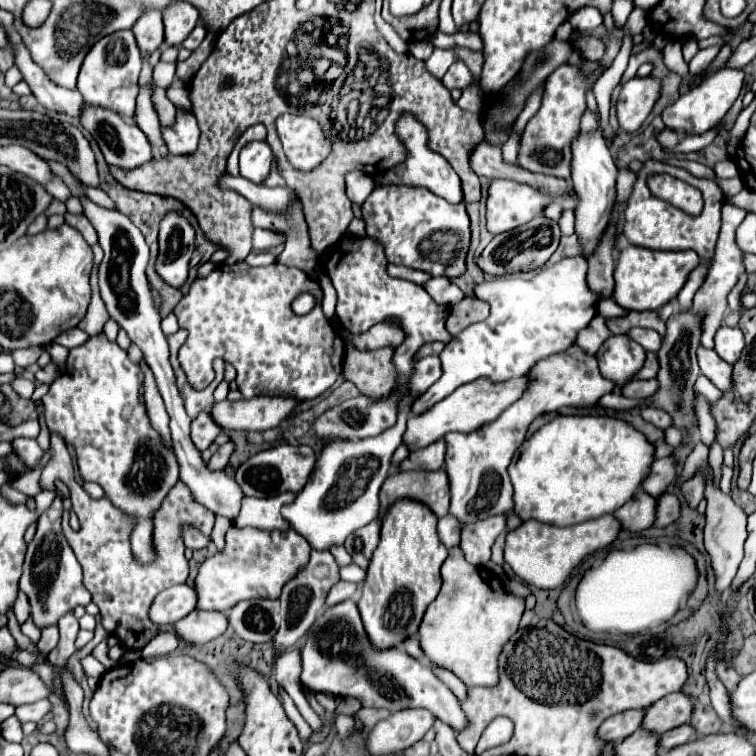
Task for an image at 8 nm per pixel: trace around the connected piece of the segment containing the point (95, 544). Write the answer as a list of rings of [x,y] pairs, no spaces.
[[[51,434],[51,460],[41,472],[41,490],[51,490],[55,492],[55,480],[63,480],[71,488],[71,500],[73,500],[73,512],[79,518],[81,530],[74,531],[69,525],[69,512],[64,511],[62,516],[63,535],[67,542],[77,554],[77,560],[83,568],[83,586],[91,592],[93,602],[101,610],[101,622],[103,628],[117,636],[123,644],[125,650],[141,650],[159,630],[161,626],[153,626],[149,622],[149,606],[153,598],[175,584],[183,584],[189,576],[189,564],[183,554],[185,544],[181,538],[181,528],[183,524],[191,524],[203,534],[211,534],[215,516],[201,506],[189,486],[185,486],[181,480],[173,486],[173,490],[165,496],[165,502],[161,504],[159,510],[153,514],[153,548],[155,548],[155,560],[153,564],[139,564],[131,552],[131,532],[133,532],[133,518],[127,516],[125,512],[117,510],[111,500],[101,498],[93,500],[89,494],[83,490],[73,480],[73,464],[71,456],[67,452],[65,442],[61,442],[61,436]]]

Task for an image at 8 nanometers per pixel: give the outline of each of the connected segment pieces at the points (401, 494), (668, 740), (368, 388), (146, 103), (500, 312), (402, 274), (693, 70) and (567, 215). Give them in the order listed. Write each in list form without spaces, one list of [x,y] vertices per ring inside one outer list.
[[[441,470],[435,472],[397,472],[387,476],[381,486],[381,510],[377,520],[381,522],[387,508],[401,498],[417,500],[425,504],[437,518],[443,518],[449,512],[449,478]]]
[[[681,724],[681,726],[677,726],[673,730],[667,730],[659,736],[659,748],[661,750],[671,750],[675,746],[681,746],[681,744],[693,740],[693,738],[695,738],[695,734],[693,734],[693,730],[689,730],[689,724]]]
[[[347,342],[343,360],[345,380],[353,382],[361,394],[369,398],[383,398],[395,386],[395,370],[391,364],[393,348],[375,352],[359,352]]]
[[[149,82],[147,86],[141,86],[139,96],[137,96],[137,126],[145,132],[145,136],[149,138],[149,142],[153,142],[153,146],[157,148],[159,156],[167,156],[169,150],[161,138],[161,128],[159,128],[159,118],[151,106],[151,96],[153,96],[153,82]]]
[[[585,256],[565,258],[551,268],[541,270],[533,280],[521,278],[495,278],[481,282],[473,288],[475,298],[489,302],[489,318],[461,330],[439,354],[443,364],[443,376],[413,402],[411,412],[423,414],[433,404],[447,398],[463,384],[487,378],[491,382],[505,382],[523,376],[535,362],[567,350],[579,330],[587,328],[597,314],[599,294],[587,284],[587,260]]]
[[[387,264],[387,274],[393,276],[393,278],[415,282],[415,284],[425,284],[429,280],[429,274],[413,270],[413,268],[403,268],[403,266],[397,266],[397,264]]]
[[[717,46],[699,50],[699,52],[689,60],[689,74],[701,74],[701,72],[709,66],[709,62],[717,56],[717,52],[719,52]]]
[[[565,208],[561,212],[561,218],[559,218],[559,226],[561,226],[561,232],[565,236],[571,236],[575,232],[575,210],[573,208]]]

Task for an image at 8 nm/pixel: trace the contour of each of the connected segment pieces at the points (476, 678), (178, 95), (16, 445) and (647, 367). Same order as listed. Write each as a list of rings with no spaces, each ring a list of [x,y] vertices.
[[[457,546],[449,550],[449,556],[441,566],[441,576],[441,592],[435,602],[429,604],[419,626],[421,648],[433,664],[451,670],[467,686],[491,688],[499,682],[497,658],[509,638],[517,632],[525,600],[511,596],[485,568],[465,562]]]
[[[175,80],[167,90],[167,98],[175,104],[175,108],[183,108],[183,112],[193,112],[193,104],[189,100],[189,86],[185,86],[185,82]]]
[[[15,438],[11,442],[11,446],[13,446],[15,454],[23,460],[23,464],[29,470],[33,470],[39,464],[39,460],[43,458],[43,450],[39,448],[37,440],[31,440],[31,438]]]
[[[647,352],[643,368],[633,378],[637,378],[637,380],[651,380],[653,376],[657,376],[657,354],[655,352]]]

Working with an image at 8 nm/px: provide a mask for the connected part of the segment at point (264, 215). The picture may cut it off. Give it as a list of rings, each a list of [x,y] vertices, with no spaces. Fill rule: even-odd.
[[[293,202],[287,214],[275,214],[255,206],[253,226],[287,234],[287,242],[283,252],[279,254],[279,262],[285,266],[295,266],[311,276],[317,262],[317,254],[315,250],[311,250],[305,216],[301,216],[301,202]]]

